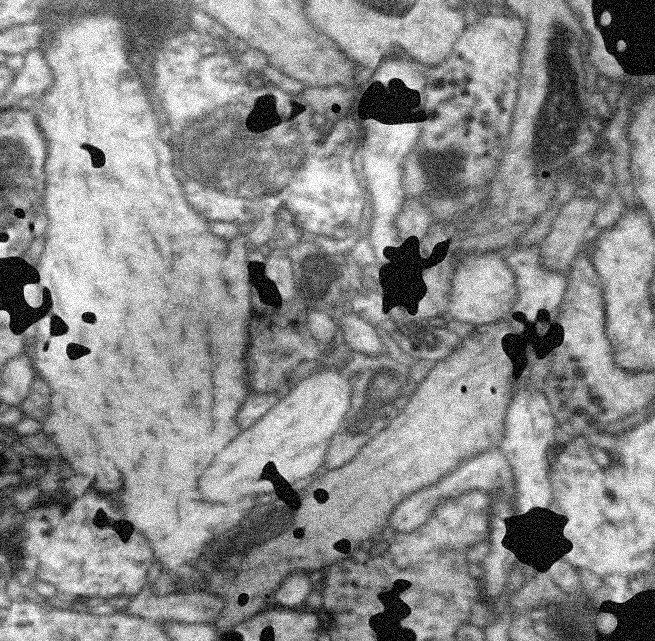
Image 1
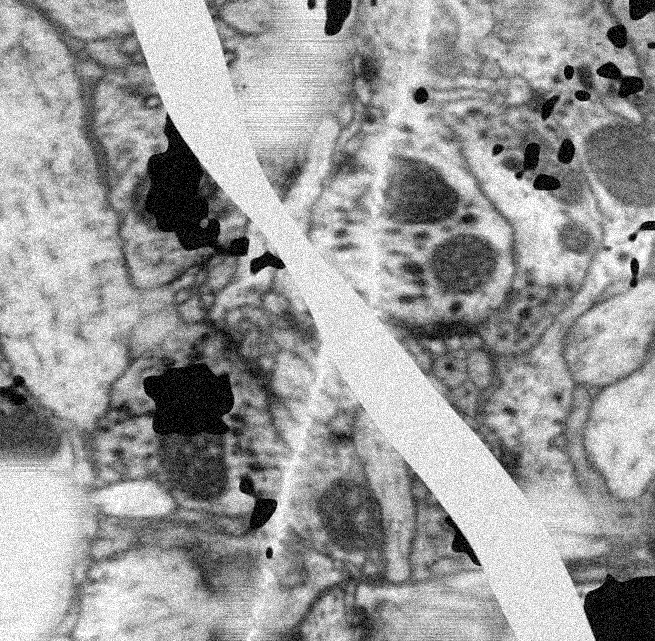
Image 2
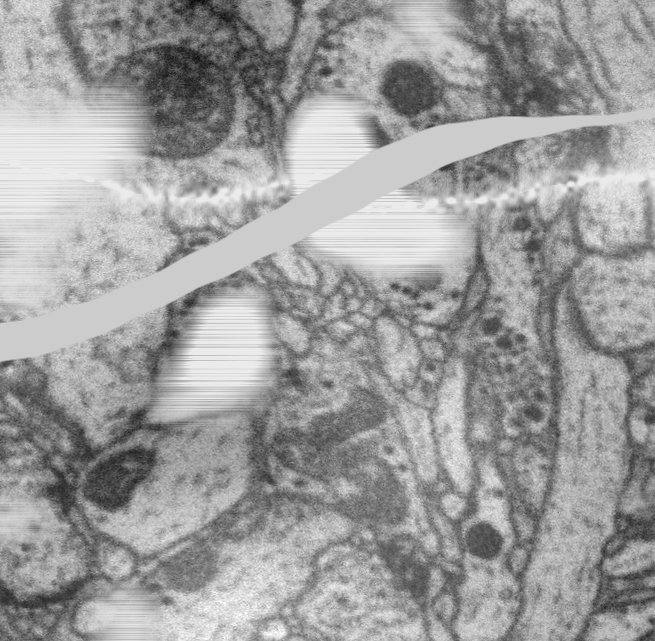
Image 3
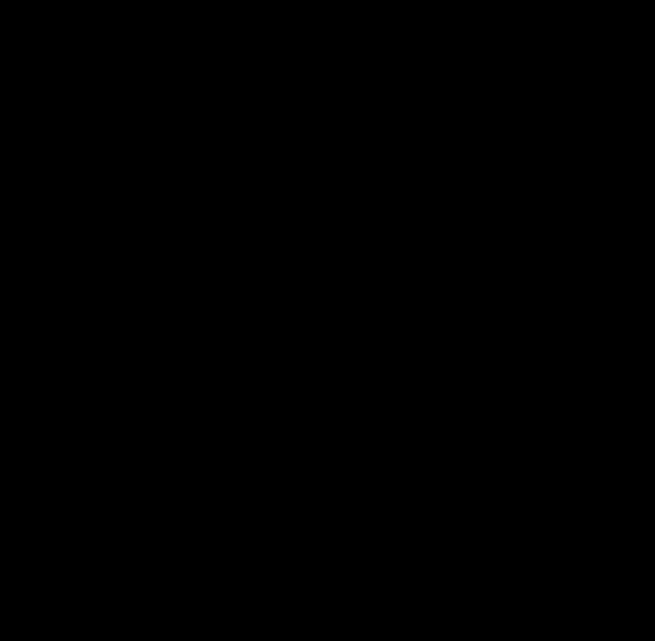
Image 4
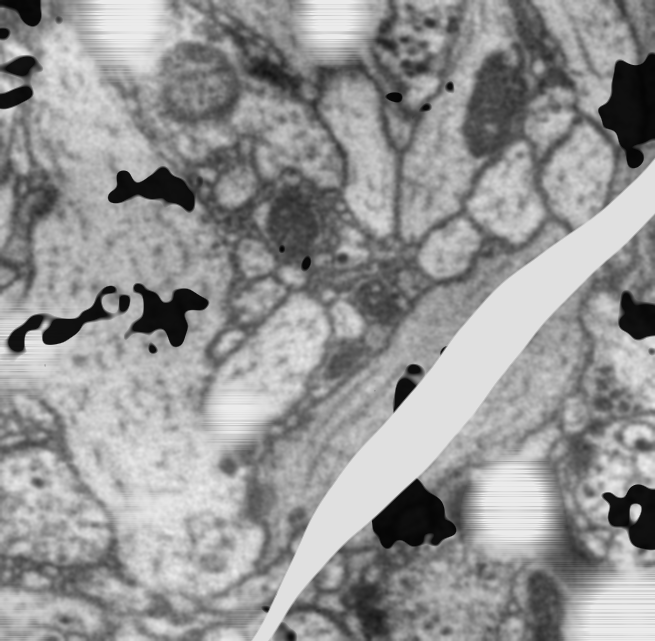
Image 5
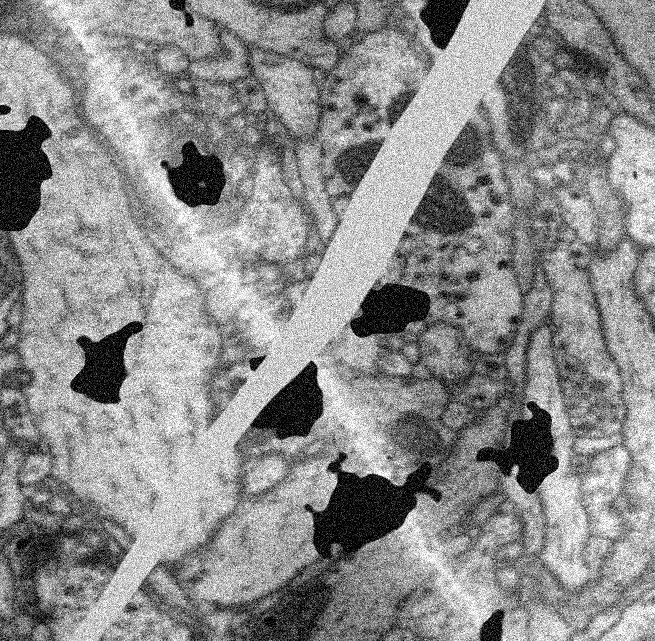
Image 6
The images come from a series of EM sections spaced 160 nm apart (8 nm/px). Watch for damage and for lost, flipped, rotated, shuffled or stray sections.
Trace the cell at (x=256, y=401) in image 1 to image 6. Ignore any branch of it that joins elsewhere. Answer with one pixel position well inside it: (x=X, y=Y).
(x=260, y=473)

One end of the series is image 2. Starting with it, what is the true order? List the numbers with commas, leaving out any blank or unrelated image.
2, 3, 6, 1, 5

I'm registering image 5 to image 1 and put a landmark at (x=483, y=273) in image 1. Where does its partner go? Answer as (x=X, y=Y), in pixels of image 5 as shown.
(x=452, y=214)

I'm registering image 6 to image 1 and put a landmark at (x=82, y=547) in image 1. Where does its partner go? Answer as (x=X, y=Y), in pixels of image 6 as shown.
(x=117, y=638)

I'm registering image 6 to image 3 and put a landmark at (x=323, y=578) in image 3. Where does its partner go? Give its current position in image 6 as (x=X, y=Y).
(x=393, y=622)

